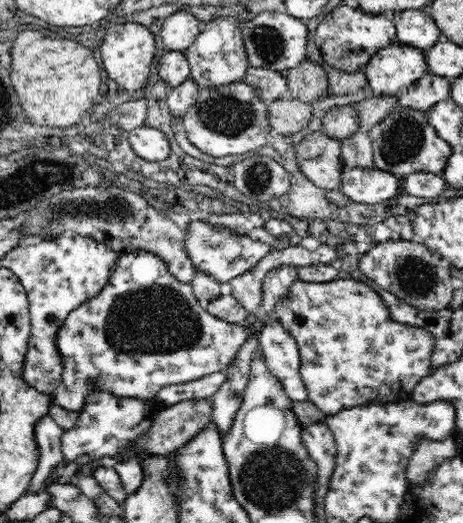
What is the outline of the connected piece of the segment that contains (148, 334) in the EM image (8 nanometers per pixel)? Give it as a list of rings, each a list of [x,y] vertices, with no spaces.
[[[137,250],[134,253],[120,255],[115,262],[114,270],[111,272],[110,280],[105,287],[94,298],[87,299],[80,306],[75,307],[66,317],[62,326],[57,332],[57,350],[62,357],[62,382],[52,393],[52,402],[59,404],[67,411],[79,411],[85,405],[85,401],[94,393],[101,389],[109,390],[112,394],[118,394],[120,397],[132,397],[142,399],[153,399],[162,388],[171,384],[190,382],[194,379],[202,378],[207,374],[217,373],[226,370],[227,366],[234,360],[243,344],[251,338],[252,330],[246,323],[230,324],[221,318],[216,318],[210,314],[199,302],[193,293],[191,283],[178,281],[168,270],[166,264],[156,253],[147,250]]]

